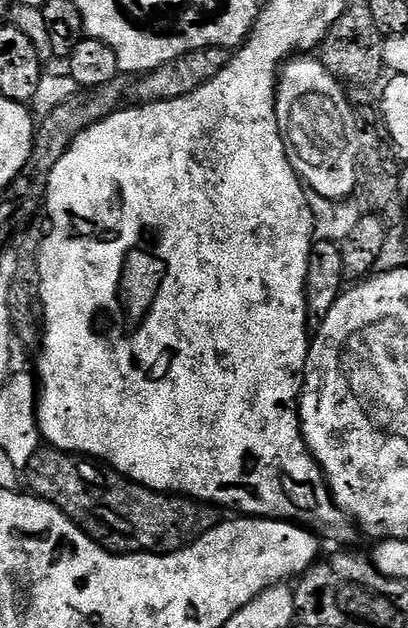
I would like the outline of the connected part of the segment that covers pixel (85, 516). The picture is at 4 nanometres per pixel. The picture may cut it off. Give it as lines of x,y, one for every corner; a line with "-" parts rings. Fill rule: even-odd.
47,444
34,452
26,469
27,489
45,498
106,550
142,554
173,554
194,544
222,521
217,507
179,494
161,494
132,482
97,459
70,454

